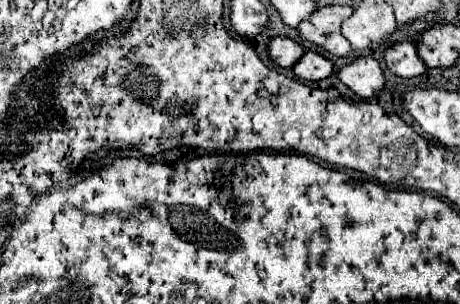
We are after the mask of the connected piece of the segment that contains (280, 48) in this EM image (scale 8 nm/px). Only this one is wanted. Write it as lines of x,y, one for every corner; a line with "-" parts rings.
272,38
268,42
268,56
282,68
292,68
298,58
304,54
304,48
290,38

